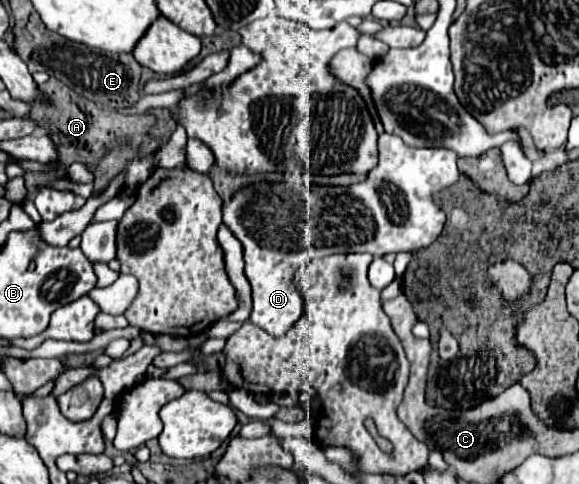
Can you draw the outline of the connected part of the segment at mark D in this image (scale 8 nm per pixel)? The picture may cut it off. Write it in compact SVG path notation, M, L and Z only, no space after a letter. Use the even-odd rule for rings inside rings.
M388 133L380 135L378 151L380 163L374 171L368 173L366 181L352 187L314 187L316 203L310 217L302 217L302 229L298 229L298 217L292 213L292 209L288 209L288 201L282 199L282 191L276 191L276 185L250 185L238 191L230 203L224 203L222 219L244 247L244 275L252 285L254 301L250 321L268 335L284 335L304 313L304 297L300 295L300 289L294 281L296 271L300 271L304 263L334 253L372 253L374 257L384 257L386 253L418 251L432 245L442 233L446 215L434 203L434 193L458 183L460 171L456 167L456 153L448 149L414 149L408 147L400 137ZM362 205L370 211L372 219L362 219Z

